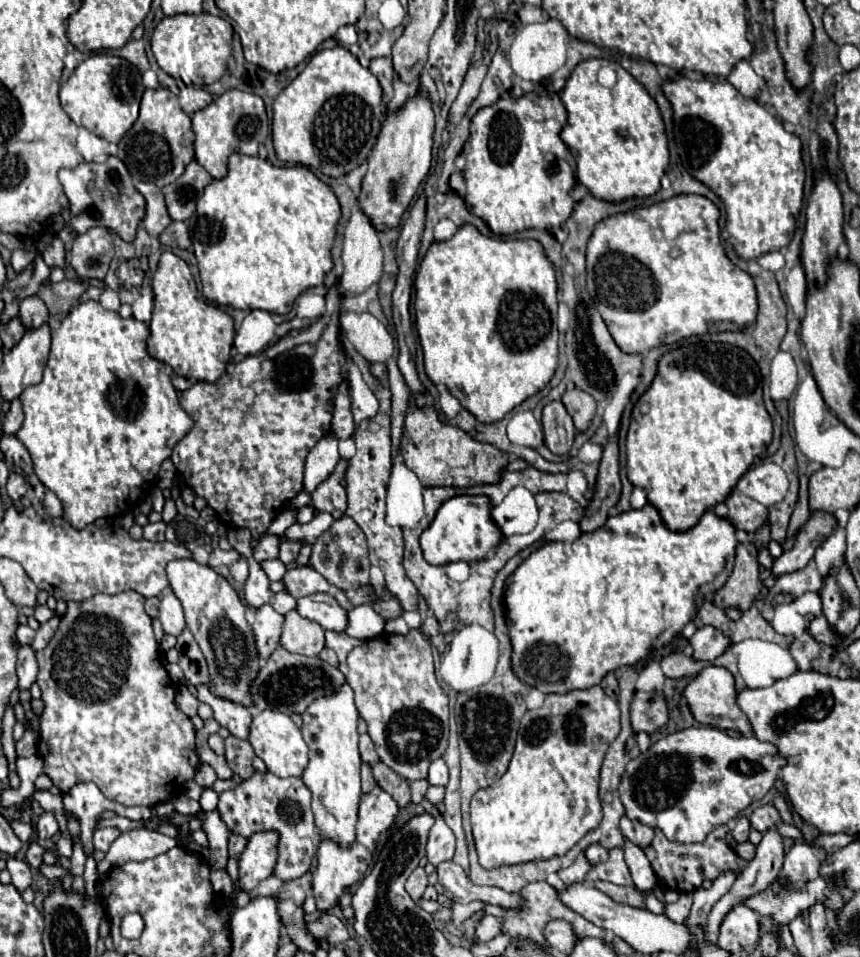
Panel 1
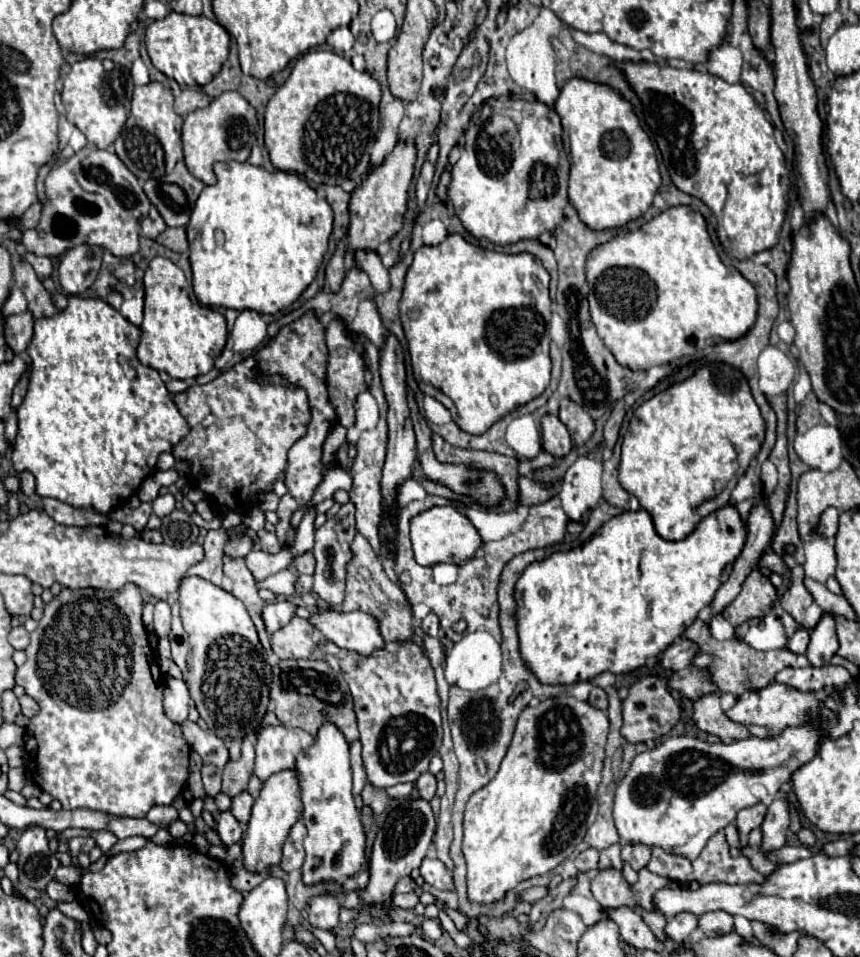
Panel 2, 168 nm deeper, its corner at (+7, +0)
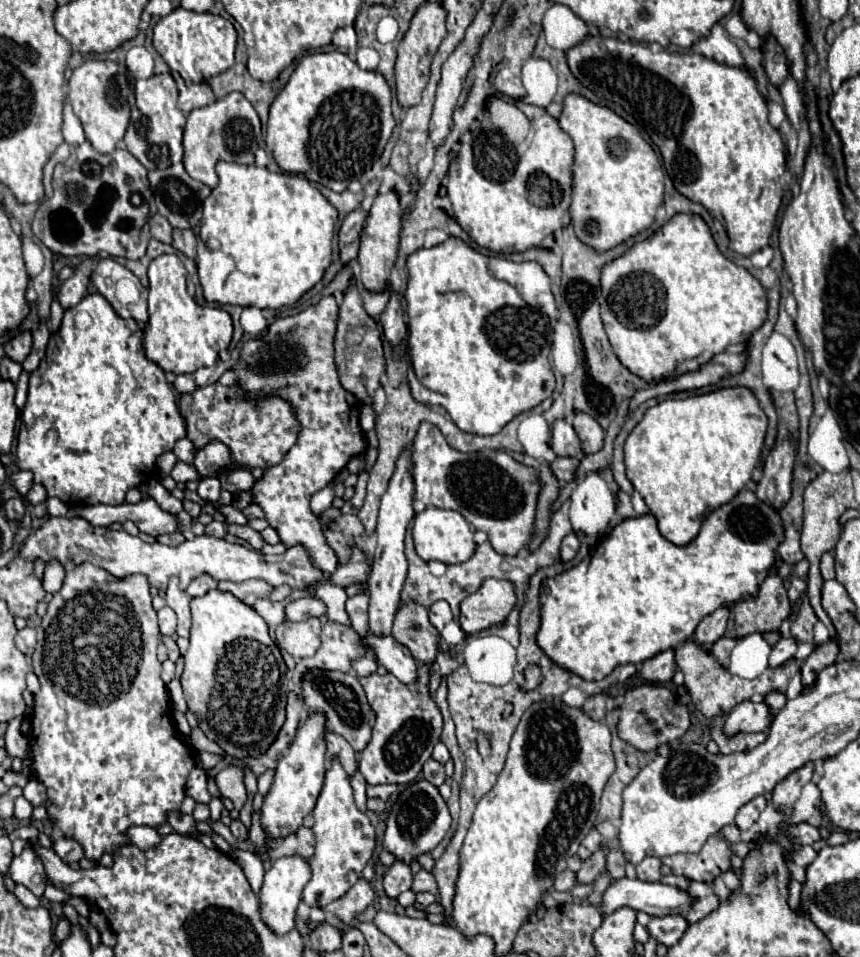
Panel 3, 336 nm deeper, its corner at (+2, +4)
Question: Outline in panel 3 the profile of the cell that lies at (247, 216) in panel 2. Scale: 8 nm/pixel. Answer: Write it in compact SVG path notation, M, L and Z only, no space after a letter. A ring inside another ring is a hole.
M218 162L216 164L216 174L218 174L220 182L212 190L212 194L204 200L204 216L202 216L202 222L200 222L200 228L198 228L198 258L196 258L196 266L198 266L198 276L200 276L202 290L204 290L204 298L208 302L256 306L256 308L280 308L280 306L294 304L304 292L308 292L312 286L316 286L322 280L326 268L332 262L332 239L336 220L338 220L337 210L320 194L320 190L314 188L304 176L284 174L284 172L274 174L274 172L266 170L266 168L242 166L242 164L230 164L230 162Z

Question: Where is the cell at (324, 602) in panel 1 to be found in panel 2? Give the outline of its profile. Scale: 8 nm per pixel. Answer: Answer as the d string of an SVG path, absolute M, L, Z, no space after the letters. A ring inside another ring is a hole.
M321 608L311 614L309 622L341 650L355 650L369 656L373 648L381 648L381 644L385 644L373 616L359 610L341 612L335 608Z

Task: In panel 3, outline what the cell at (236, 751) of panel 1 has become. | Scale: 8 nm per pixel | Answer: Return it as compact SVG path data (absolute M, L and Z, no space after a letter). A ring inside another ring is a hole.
M228 766L224 770L220 770L216 774L216 786L220 790L220 794L228 800L232 800L234 808L240 810L246 802L246 788L244 788L244 776L242 776L242 770L236 768L236 766Z

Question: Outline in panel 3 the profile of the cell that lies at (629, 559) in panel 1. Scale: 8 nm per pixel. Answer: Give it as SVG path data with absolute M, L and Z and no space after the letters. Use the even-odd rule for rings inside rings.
M742 490L734 502L708 514L700 534L686 546L668 542L656 526L652 514L620 522L608 538L592 552L590 562L546 580L542 584L542 624L538 646L560 666L576 672L584 680L602 680L620 664L640 664L668 648L692 638L700 620L714 610L734 606L748 596L758 594L758 586L770 574L776 560L776 548L784 542L780 512L758 500L752 490Z

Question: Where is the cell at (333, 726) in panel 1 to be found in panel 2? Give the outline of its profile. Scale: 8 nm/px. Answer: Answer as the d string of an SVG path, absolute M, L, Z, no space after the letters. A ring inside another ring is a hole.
M323 722L313 736L315 742L301 750L297 756L295 770L299 774L299 790L301 790L301 802L303 802L303 814L301 820L307 826L307 836L305 836L305 864L301 868L303 872L303 882L305 884L315 884L315 882L335 882L343 876L353 876L359 866L365 860L365 832L361 824L361 814L357 812L357 806L353 802L353 792L351 792L351 764L349 764L349 742L345 734L337 728L333 722Z

